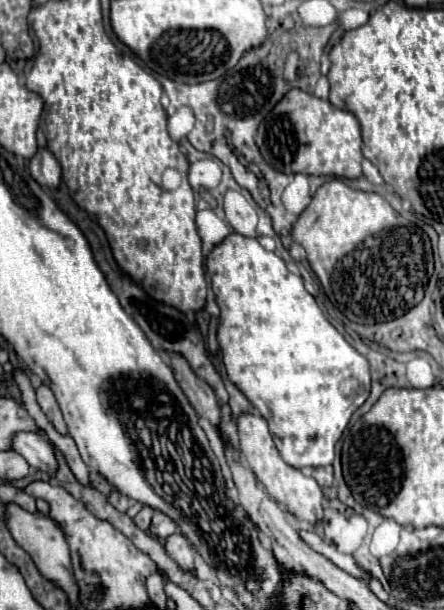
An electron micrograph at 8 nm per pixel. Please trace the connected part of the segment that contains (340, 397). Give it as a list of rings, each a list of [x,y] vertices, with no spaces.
[[[239,233],[227,235],[209,251],[205,267],[211,273],[211,289],[221,309],[217,339],[227,377],[269,423],[269,431],[285,463],[297,469],[331,465],[335,443],[339,441],[351,415],[369,397],[371,377],[367,359],[357,353],[327,321],[313,295],[305,291],[301,275],[291,273],[283,259],[265,251],[255,237]]]

